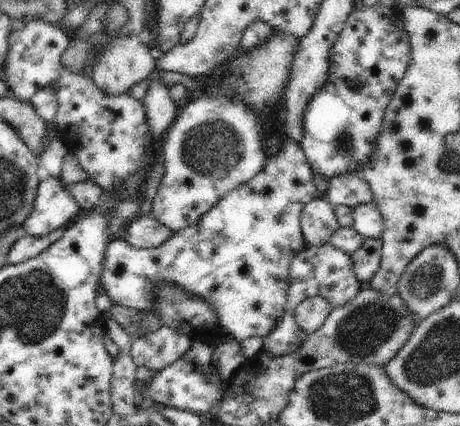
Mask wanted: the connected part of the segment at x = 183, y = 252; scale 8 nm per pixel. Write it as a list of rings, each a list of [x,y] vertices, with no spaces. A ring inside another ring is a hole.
[[[288,139],[281,151],[276,155],[268,158],[265,166],[260,173],[257,173],[250,181],[241,185],[238,189],[231,191],[226,197],[223,197],[210,211],[207,211],[198,223],[185,227],[184,229],[174,232],[174,235],[169,238],[166,243],[163,243],[157,248],[137,248],[126,243],[121,235],[109,241],[107,248],[104,252],[104,259],[102,260],[103,270],[101,271],[100,283],[102,285],[101,292],[108,295],[114,304],[120,304],[129,308],[136,308],[137,310],[150,310],[155,304],[154,290],[157,287],[162,287],[164,284],[174,284],[179,288],[188,290],[191,294],[196,294],[202,297],[203,300],[208,300],[218,312],[220,323],[224,327],[224,331],[231,334],[234,339],[240,341],[251,337],[261,337],[264,339],[280,322],[283,318],[285,305],[287,302],[287,295],[290,289],[289,280],[289,267],[292,260],[300,251],[302,251],[308,244],[304,239],[301,230],[301,211],[307,203],[310,203],[314,198],[318,197],[317,187],[314,181],[315,175],[307,162],[303,149],[297,142]]]

